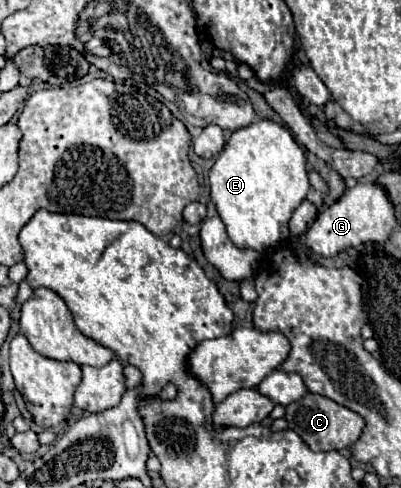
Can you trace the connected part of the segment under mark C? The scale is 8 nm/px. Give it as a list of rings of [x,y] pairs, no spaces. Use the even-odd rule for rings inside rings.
[[[315,393],[305,395],[305,399],[297,403],[291,403],[287,407],[285,417],[289,421],[289,429],[295,429],[309,443],[313,451],[341,451],[341,449],[353,447],[365,429],[365,421],[361,415]]]

